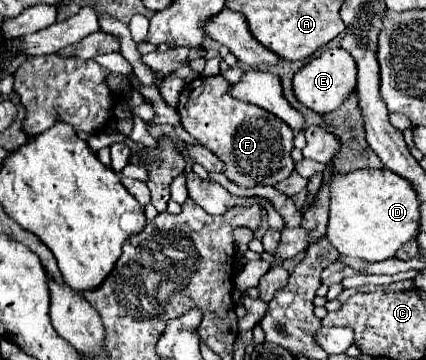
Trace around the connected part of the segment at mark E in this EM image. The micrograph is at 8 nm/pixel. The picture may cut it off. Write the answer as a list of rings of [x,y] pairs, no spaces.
[[[328,48],[314,60],[310,60],[304,68],[300,68],[292,78],[292,90],[294,96],[310,110],[324,114],[330,110],[336,110],[348,94],[352,94],[356,88],[356,62],[344,52],[342,48]]]

